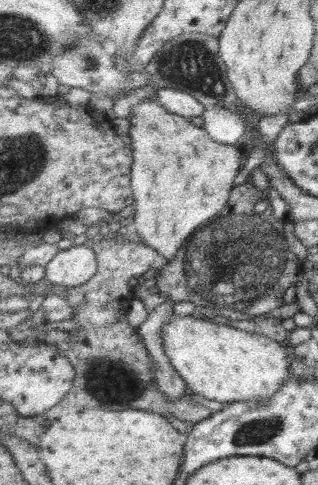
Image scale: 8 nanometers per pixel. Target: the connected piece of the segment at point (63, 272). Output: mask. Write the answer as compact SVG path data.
M83 244L60 250L46 267L46 281L77 287L87 284L99 272L100 262L95 249Z

